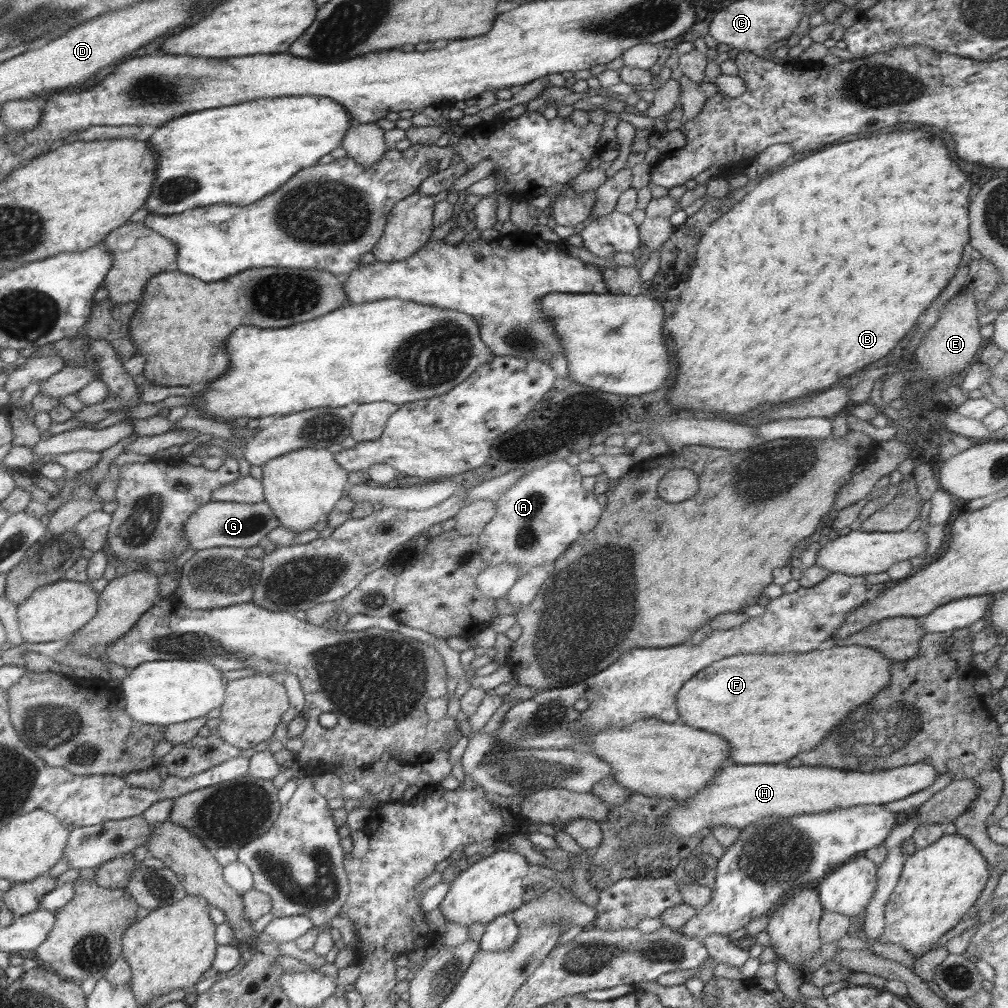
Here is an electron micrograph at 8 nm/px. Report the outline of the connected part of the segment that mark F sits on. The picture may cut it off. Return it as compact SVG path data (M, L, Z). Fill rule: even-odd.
M834 645L827 649L821 647L821 650L813 650L813 652L807 652L807 654L781 654L781 656L777 656L777 654L751 654L750 652L747 654L736 654L735 656L729 656L719 659L717 662L712 662L709 666L703 668L703 670L699 670L699 673L696 673L691 679L687 680L675 696L676 710L679 719L685 722L683 725L693 726L693 728L707 730L707 732L723 736L729 742L729 746L731 746L731 760L735 764L777 764L777 762L785 762L785 760L797 756L799 752L807 752L807 750L813 750L815 746L819 746L819 742L823 740L823 736L829 734L837 724L841 724L841 720L845 720L847 714L853 708L869 702L871 696L875 696L877 692L887 689L891 663L878 650L859 645Z

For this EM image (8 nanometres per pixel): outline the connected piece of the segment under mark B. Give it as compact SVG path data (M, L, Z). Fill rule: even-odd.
M919 130L891 132L891 134L869 136L835 146L827 145L827 148L823 148L821 152L815 152L795 164L789 164L773 172L765 180L761 180L751 192L745 194L741 202L737 202L731 210L727 210L721 218L717 218L713 224L707 226L696 244L695 270L689 272L689 280L685 282L685 288L679 292L675 310L663 324L664 336L669 336L673 342L671 352L677 364L673 388L667 392L669 404L681 410L697 412L711 410L713 414L739 416L751 412L759 404L793 402L805 398L805 394L811 394L815 390L823 391L842 383L853 376L856 370L863 370L875 360L886 356L894 350L897 342L914 328L913 325L917 324L919 314L923 314L923 311L947 286L961 262L963 246L970 240L967 236L969 190L971 190L971 182L953 164L943 140L933 136L931 138L923 136L923 132Z

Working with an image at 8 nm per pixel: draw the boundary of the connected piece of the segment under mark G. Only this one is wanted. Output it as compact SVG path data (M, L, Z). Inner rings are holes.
M211 500L189 516L182 529L188 548L198 551L213 547L243 547L246 549L255 546L263 536L277 526L280 526L279 519L264 500L253 503Z

